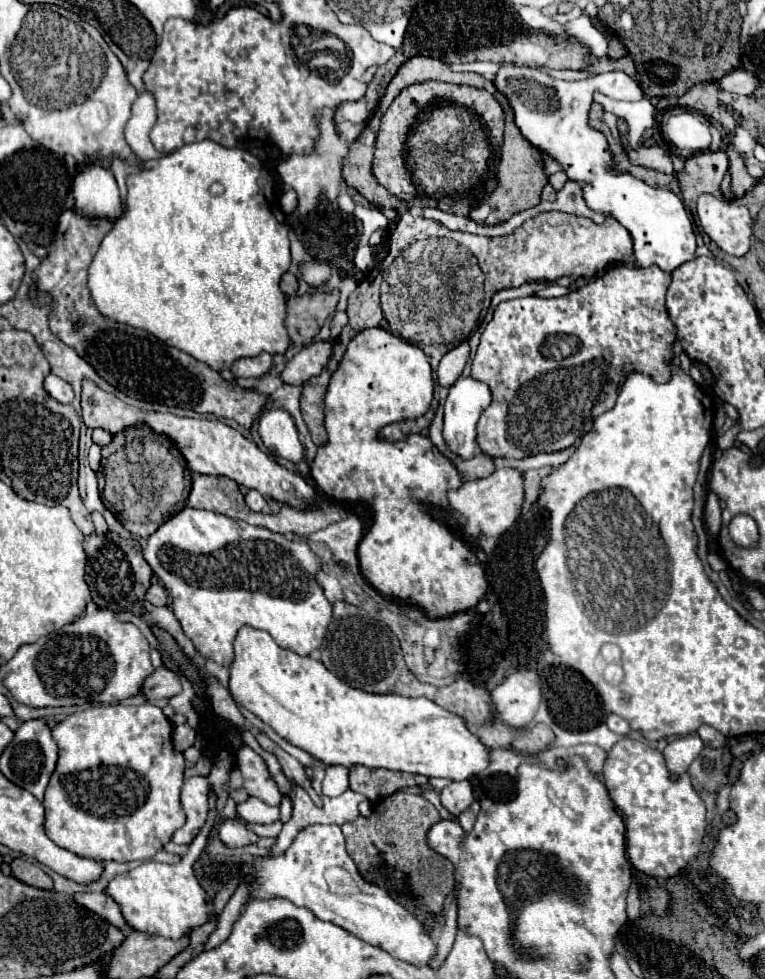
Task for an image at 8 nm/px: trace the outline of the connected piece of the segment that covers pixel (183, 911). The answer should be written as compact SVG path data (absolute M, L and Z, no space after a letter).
M214 793L209 794L209 811L205 826L201 832L195 836L195 840L189 844L189 852L181 862L177 864L161 864L161 862L143 862L141 866L115 876L107 888L105 894L111 896L121 912L123 918L129 922L133 930L143 930L151 932L155 936L163 938L181 938L185 932L199 928L211 914L211 896L201 888L193 874L193 864L199 858L199 854L207 846L209 832L213 828L215 819L216 796Z

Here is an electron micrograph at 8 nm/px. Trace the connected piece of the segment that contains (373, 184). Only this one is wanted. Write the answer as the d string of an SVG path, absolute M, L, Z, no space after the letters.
M355 140L349 146L349 156L345 158L345 164L343 164L343 178L347 186L353 186L373 206L399 210L401 206L399 198L383 190L371 174L371 162L373 162L373 150L375 150L373 146L375 144L363 144L361 140Z

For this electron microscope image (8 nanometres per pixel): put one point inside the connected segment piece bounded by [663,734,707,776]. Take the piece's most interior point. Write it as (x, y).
(680, 753)

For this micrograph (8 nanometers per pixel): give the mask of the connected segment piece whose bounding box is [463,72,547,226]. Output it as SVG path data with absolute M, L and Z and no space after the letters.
M463 72L463 84L467 86L475 86L475 88L485 88L487 92L491 92L495 96L495 100L503 106L503 112L505 112L505 136L503 136L503 146L501 146L501 160L497 162L497 188L493 194L487 196L487 204L491 208L487 220L483 224L487 226L495 226L499 222L505 222L507 218L511 218L513 214L521 212L521 210L527 210L527 208L533 208L539 204L539 196L541 196L541 190L543 186L547 184L547 176L543 172L543 164L541 164L541 152L537 148L533 148L519 132L519 128L515 126L513 122L513 112L511 112L511 106L509 102L505 100L503 94L497 92L497 88L493 86L493 82L485 80L483 76L479 74L473 74L473 72Z

